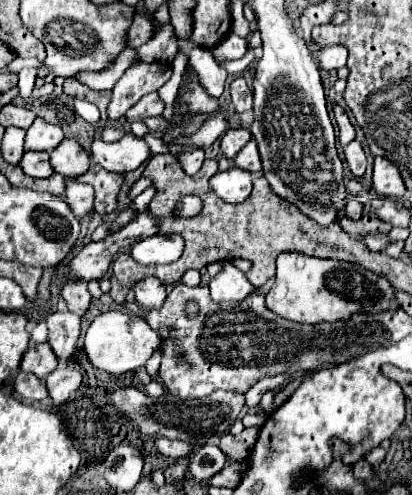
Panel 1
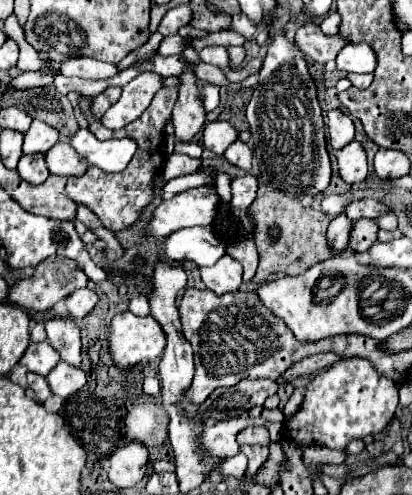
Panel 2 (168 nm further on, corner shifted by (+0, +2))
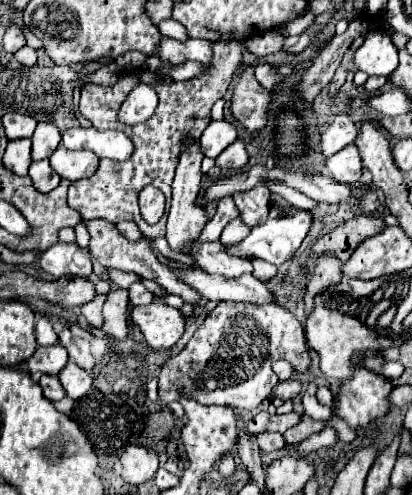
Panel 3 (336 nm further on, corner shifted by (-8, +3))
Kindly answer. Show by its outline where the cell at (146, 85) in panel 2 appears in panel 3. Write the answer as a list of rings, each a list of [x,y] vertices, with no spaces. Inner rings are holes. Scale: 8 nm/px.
[[[138,84],[124,100],[118,120],[120,120],[120,124],[128,124],[128,126],[140,124],[154,114],[156,104],[158,104],[158,96],[156,96],[154,86]]]

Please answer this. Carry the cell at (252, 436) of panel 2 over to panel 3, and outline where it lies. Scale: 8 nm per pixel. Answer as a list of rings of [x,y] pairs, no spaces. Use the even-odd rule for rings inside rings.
[[[262,432],[256,436],[256,442],[260,446],[260,450],[264,452],[274,452],[284,448],[284,436],[278,432]]]

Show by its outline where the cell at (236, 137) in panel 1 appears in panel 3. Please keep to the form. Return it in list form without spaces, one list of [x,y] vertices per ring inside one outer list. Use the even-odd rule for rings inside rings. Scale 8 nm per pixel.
[[[212,120],[208,128],[200,136],[200,146],[204,156],[216,158],[222,150],[226,150],[238,138],[236,128],[228,120]]]

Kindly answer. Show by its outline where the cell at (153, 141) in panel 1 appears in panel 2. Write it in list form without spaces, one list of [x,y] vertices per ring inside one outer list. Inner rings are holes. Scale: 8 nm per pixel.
[[[194,142],[176,143],[174,152],[178,154],[187,154],[192,158],[201,158],[203,147]]]

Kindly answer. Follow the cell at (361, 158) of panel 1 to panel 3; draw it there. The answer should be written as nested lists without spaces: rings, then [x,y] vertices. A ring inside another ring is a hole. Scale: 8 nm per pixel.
[[[350,144],[342,148],[338,154],[330,156],[326,160],[326,166],[334,180],[342,184],[354,184],[362,176],[362,164],[360,164],[360,152],[356,152],[356,146]]]

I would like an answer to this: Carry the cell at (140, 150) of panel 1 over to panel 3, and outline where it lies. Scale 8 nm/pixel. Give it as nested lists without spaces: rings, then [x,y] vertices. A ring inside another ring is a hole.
[[[74,128],[62,134],[62,144],[68,150],[92,150],[98,158],[128,160],[134,152],[134,144],[120,130],[96,130],[96,128]]]

